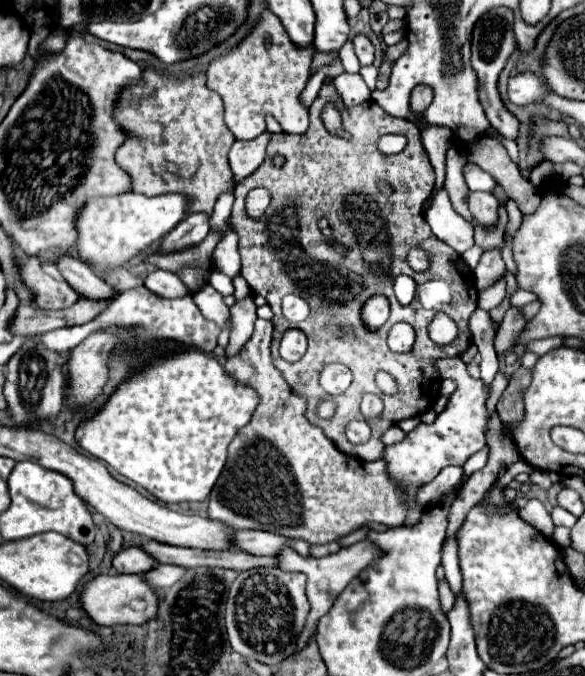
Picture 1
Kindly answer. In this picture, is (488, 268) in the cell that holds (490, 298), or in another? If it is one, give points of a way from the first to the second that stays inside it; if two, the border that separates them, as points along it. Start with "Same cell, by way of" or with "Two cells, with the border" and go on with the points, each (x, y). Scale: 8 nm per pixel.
Two cells, with the border (478, 291), (484, 291), (490, 288), (492, 285), (496, 283), (498, 279), (505, 277)

